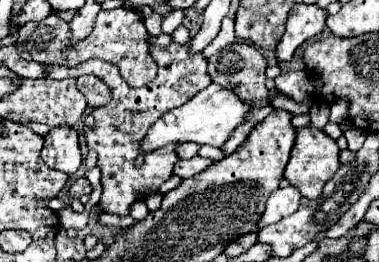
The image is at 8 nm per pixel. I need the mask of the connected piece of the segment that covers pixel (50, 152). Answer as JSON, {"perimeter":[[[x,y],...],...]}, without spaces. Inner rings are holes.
{"perimeter":[[[54,127],[50,135],[44,139],[42,159],[48,167],[62,171],[62,173],[76,173],[82,155],[78,147],[78,133],[72,127]]]}

